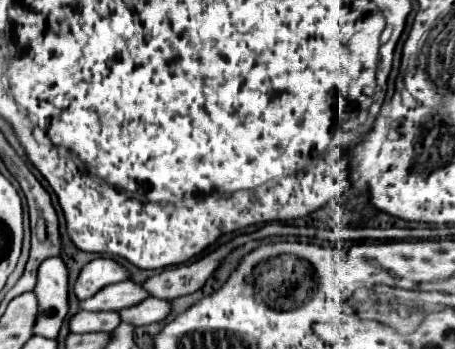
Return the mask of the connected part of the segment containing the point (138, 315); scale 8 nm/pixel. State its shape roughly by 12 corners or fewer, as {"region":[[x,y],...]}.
{"region":[[147,297],[121,309],[125,323],[149,325],[163,321],[169,301]]}

